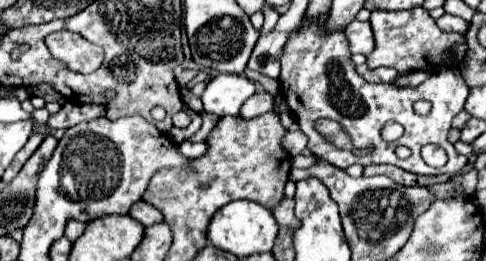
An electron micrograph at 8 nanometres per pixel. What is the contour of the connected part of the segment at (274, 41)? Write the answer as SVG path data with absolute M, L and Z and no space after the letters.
M271 29L269 33L263 33L251 53L251 59L247 63L249 69L259 71L267 77L279 77L279 57L283 53L285 43L289 41L293 31L275 31Z

